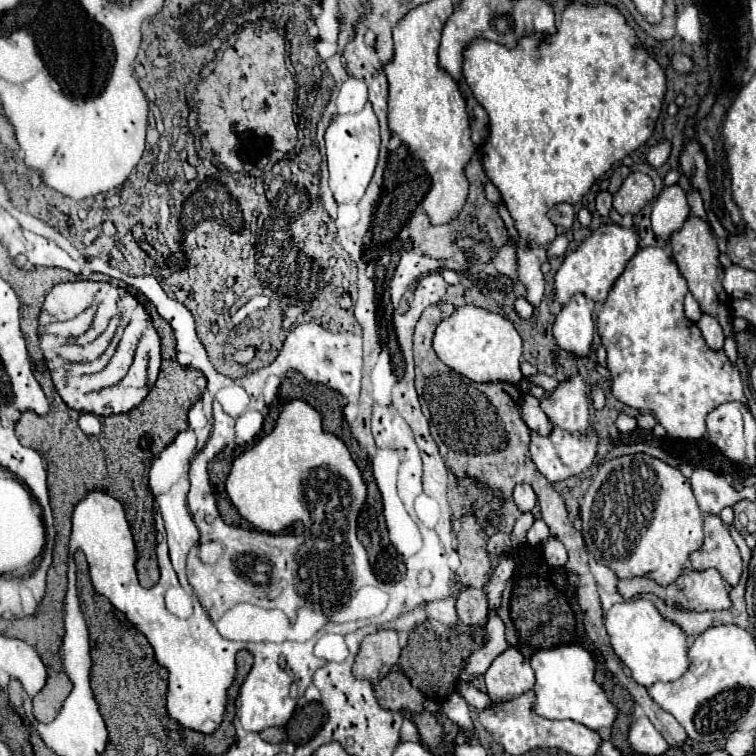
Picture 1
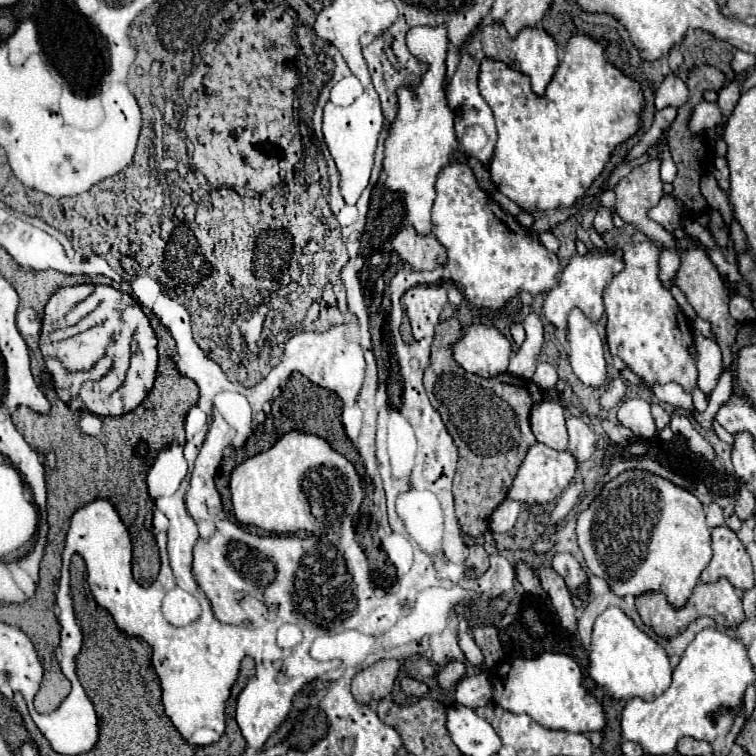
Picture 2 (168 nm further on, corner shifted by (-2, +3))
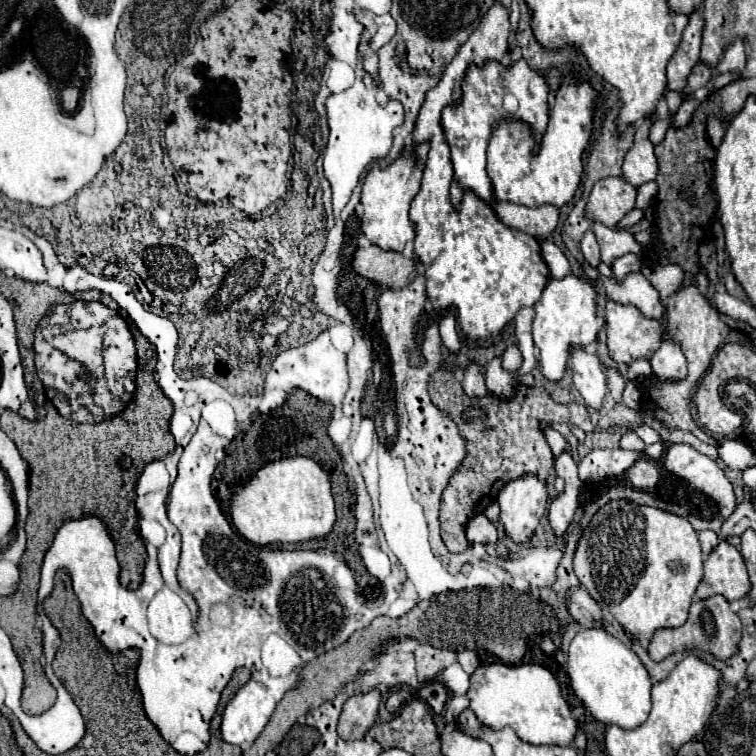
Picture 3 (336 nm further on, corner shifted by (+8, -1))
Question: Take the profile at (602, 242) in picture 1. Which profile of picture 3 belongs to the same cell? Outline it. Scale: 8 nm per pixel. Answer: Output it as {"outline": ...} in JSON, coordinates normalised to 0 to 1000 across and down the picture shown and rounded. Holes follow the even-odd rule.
{"outline":[[[750,365],[745,370],[729,368],[721,378],[713,399],[708,402],[705,423],[705,452],[713,460],[716,492],[726,505],[739,505],[750,492],[750,476],[758,458],[779,458],[790,450],[790,439],[798,434],[800,421],[790,415],[787,384],[779,373],[766,370],[763,365]]]}

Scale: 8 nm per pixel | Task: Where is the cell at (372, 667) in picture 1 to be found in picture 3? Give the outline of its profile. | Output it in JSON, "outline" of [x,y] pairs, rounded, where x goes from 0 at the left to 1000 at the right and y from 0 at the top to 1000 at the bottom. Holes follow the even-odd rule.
{"outline":[[[496,910],[480,921],[464,921],[451,942],[446,971],[456,979],[480,976],[488,963],[499,955],[499,939],[504,931],[504,915]]]}

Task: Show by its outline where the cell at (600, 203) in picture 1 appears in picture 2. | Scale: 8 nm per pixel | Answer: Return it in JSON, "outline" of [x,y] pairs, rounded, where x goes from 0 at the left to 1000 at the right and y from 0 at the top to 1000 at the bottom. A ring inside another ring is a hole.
{"outline":[[[795,272],[795,275],[790,278],[790,283],[787,283],[784,299],[787,299],[787,304],[790,304],[792,310],[798,310],[798,307],[806,307],[806,304],[811,302],[811,278],[808,278],[808,275],[800,275],[800,272]]]}

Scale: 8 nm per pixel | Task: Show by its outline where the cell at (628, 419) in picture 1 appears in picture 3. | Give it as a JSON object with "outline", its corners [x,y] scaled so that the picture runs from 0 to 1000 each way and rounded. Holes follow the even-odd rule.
{"outline":[[[851,561],[851,563],[845,563],[845,566],[840,566],[837,569],[856,590],[858,587],[866,587],[866,585],[874,585],[874,577],[872,577],[872,571],[866,571],[861,563],[856,563],[856,561]]]}

